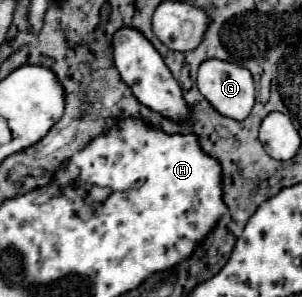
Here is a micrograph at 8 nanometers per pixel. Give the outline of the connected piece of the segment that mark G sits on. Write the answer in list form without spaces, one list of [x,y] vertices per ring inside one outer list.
[[[205,60],[199,66],[199,76],[197,76],[197,86],[201,90],[201,94],[209,100],[209,104],[219,110],[223,116],[229,116],[233,120],[245,120],[253,108],[255,102],[255,84],[253,84],[253,76],[251,72],[235,62],[227,62],[227,60]]]

